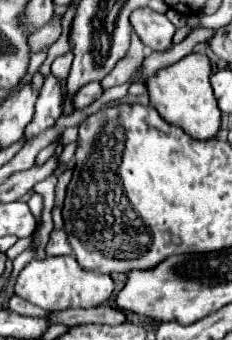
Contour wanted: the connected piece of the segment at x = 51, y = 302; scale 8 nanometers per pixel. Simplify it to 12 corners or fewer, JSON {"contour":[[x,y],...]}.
{"contour":[[76,258],[32,260],[16,296],[48,310],[90,308],[112,298],[108,274]]}

